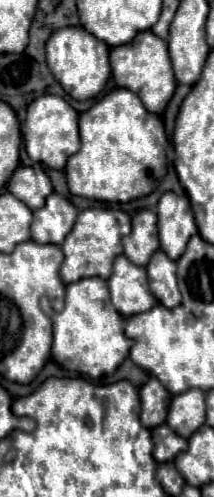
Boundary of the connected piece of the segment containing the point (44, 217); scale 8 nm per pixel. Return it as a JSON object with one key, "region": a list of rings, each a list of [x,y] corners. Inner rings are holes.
{"region":[[[58,193],[48,195],[46,205],[34,211],[32,239],[36,243],[62,245],[64,237],[72,231],[76,215],[76,207],[66,197]]]}

